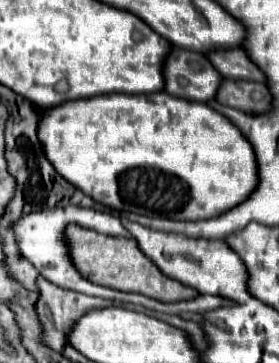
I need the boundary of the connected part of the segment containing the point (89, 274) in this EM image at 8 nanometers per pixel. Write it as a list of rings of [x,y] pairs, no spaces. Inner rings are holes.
[[[69,223],[67,229],[65,229],[65,243],[69,247],[67,251],[69,251],[69,257],[71,257],[73,265],[91,283],[111,287],[111,289],[119,289],[119,291],[129,291],[129,293],[141,293],[145,297],[151,297],[151,299],[157,299],[157,301],[163,301],[163,303],[185,301],[185,299],[197,297],[197,291],[193,291],[191,287],[163,275],[159,271],[159,267],[155,263],[151,263],[141,253],[135,239],[105,237],[97,231],[83,229],[75,223]]]

